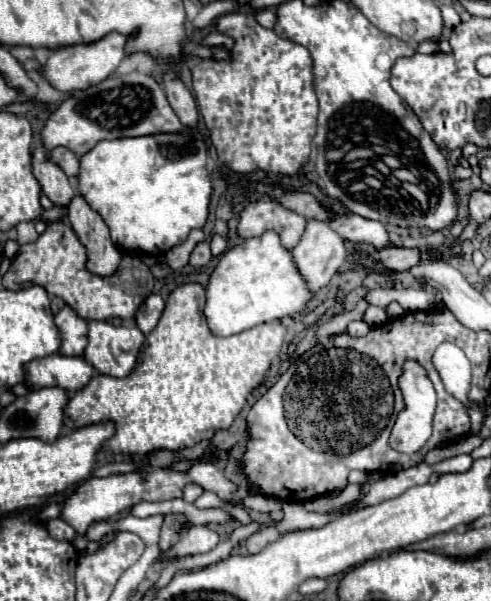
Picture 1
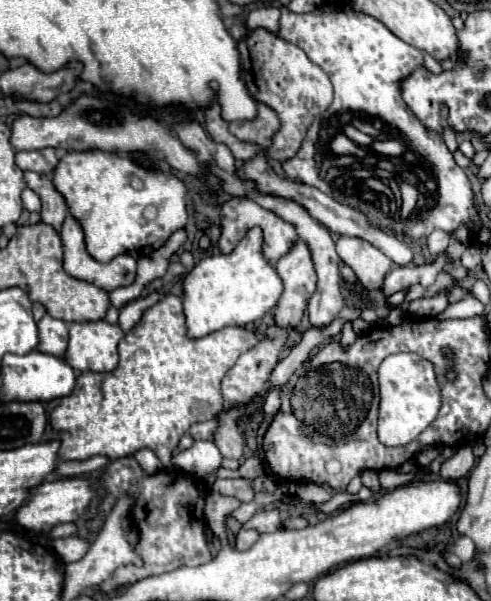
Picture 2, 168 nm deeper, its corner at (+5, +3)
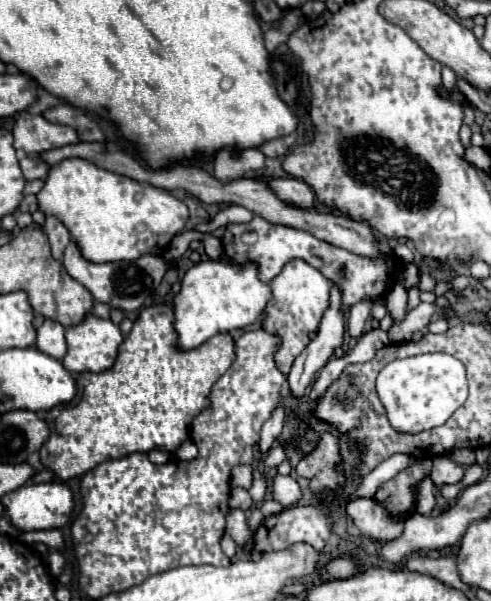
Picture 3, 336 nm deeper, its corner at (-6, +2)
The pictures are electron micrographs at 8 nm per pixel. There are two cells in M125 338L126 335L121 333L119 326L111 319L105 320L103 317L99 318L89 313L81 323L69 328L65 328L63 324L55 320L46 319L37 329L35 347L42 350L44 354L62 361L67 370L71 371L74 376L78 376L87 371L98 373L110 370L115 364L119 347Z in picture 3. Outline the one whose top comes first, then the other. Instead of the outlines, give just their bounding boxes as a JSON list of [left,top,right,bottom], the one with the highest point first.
[[63,313,126,376],[35,319,67,361]]

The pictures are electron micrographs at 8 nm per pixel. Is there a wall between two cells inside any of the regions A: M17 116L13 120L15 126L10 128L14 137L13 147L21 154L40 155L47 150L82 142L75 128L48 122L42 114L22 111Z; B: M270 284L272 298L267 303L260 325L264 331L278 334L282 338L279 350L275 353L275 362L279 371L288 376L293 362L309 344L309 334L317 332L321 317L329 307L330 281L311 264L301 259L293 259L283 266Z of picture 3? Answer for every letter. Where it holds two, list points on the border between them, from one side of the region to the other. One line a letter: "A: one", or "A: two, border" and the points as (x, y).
A: one
B: one

